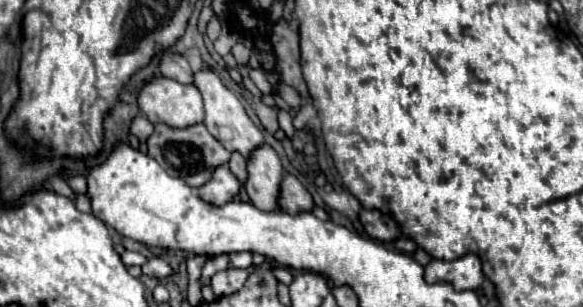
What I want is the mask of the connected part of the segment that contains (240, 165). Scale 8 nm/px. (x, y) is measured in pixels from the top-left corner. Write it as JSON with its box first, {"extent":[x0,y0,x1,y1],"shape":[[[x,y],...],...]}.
{"extent":[228,152,248,184],"shape":[[[234,152],[232,154],[232,158],[230,158],[230,162],[228,162],[228,168],[230,168],[230,172],[240,180],[240,184],[244,184],[246,180],[248,180],[248,170],[246,170],[246,160],[242,158],[242,154],[238,154],[238,152]]]}

